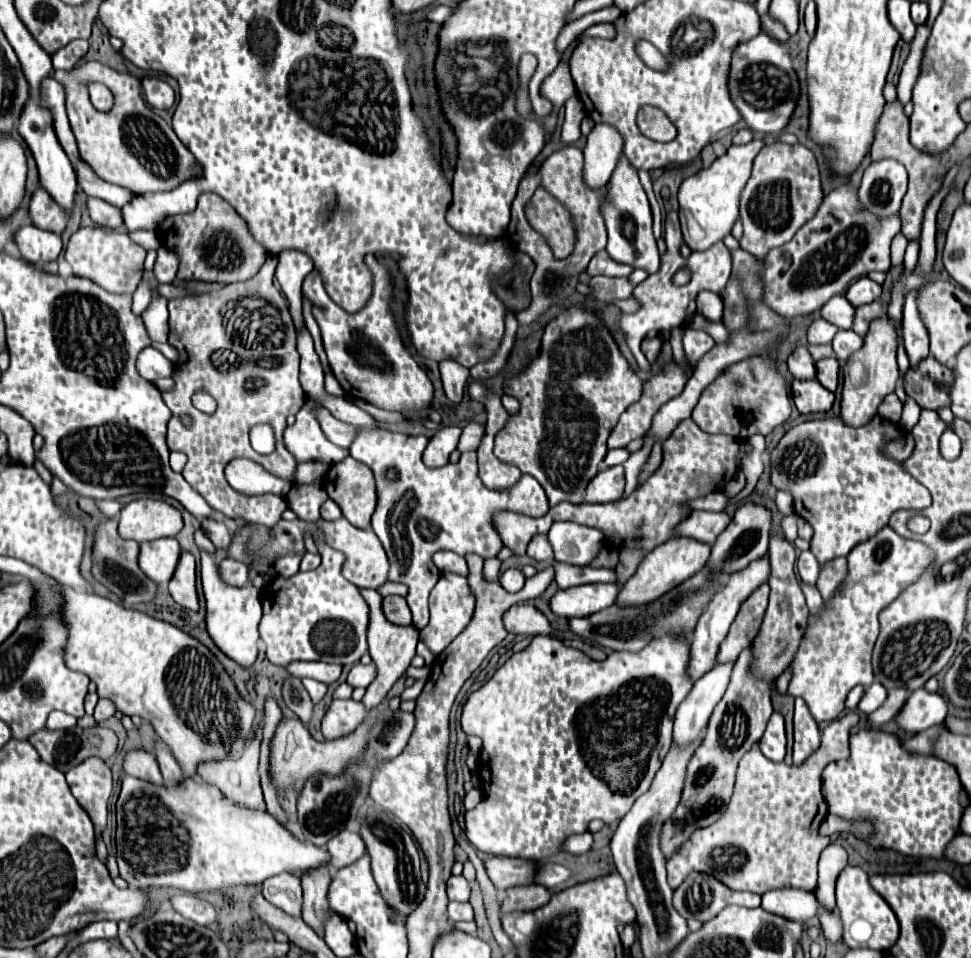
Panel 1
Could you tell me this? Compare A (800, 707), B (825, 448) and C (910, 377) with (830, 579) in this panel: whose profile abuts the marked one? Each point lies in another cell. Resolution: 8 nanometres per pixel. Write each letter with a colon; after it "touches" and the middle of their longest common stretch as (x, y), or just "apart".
A: apart
B: touches (832, 560)
C: apart

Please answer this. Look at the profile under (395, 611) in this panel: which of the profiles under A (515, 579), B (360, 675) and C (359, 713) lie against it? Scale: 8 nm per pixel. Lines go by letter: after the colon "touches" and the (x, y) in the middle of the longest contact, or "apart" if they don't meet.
A: apart
B: apart
C: apart

